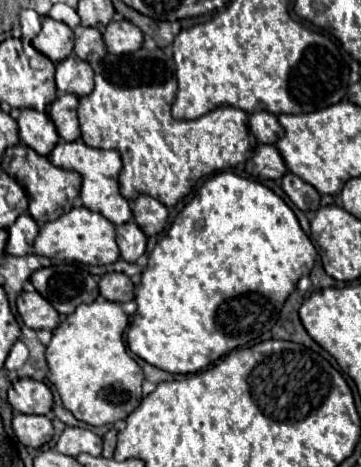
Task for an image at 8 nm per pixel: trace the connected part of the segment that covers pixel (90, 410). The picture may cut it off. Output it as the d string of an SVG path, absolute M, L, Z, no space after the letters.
M93 301L79 305L53 331L53 339L45 349L49 365L49 381L61 395L63 407L73 413L77 421L93 427L111 425L127 419L141 403L143 369L129 357L123 345L123 331L129 317L119 303Z

